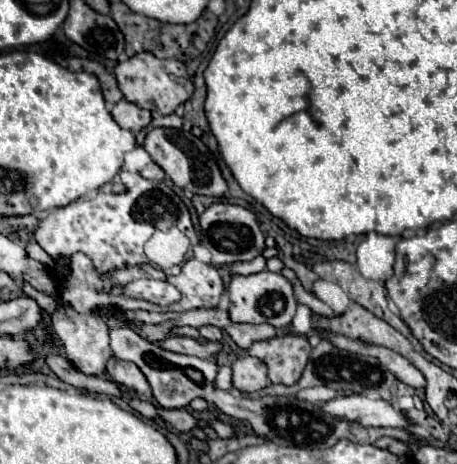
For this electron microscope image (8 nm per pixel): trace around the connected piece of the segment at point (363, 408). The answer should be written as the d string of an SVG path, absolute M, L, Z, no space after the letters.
M361 394L337 396L333 400L321 402L321 410L327 410L333 418L343 418L347 422L359 422L361 426L407 426L407 418L403 412L395 410L385 400L371 400Z

